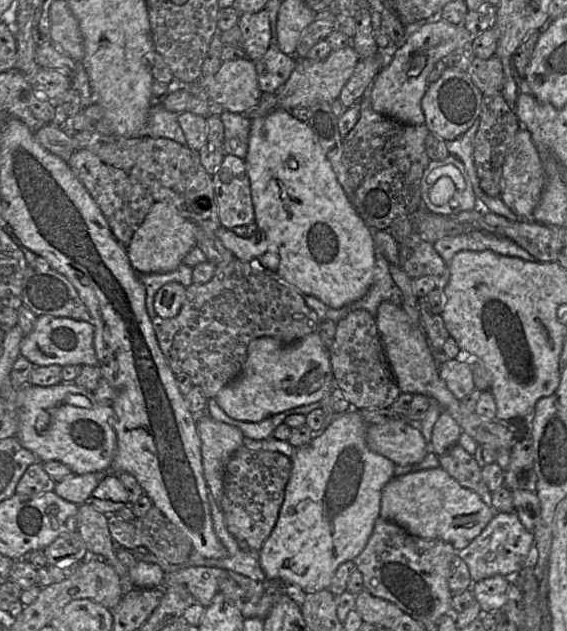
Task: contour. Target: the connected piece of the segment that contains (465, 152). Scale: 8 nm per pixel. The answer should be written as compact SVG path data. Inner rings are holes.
M479 117L473 125L460 137L446 141L449 154L458 158L463 164L470 178L474 194L476 196L476 205L474 209L487 214L489 209L487 205L480 199L480 183L477 170L473 158L473 141L479 127Z

